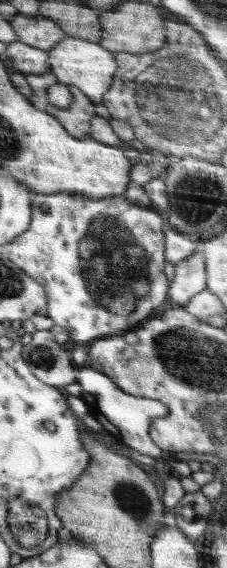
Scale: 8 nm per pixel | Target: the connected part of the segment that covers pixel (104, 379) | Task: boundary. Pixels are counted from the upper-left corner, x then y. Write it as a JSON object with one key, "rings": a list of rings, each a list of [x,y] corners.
{"rings":[[[90,364],[77,368],[76,381],[81,385],[81,399],[87,405],[88,414],[101,422],[104,429],[114,437],[117,443],[124,444],[138,451],[140,454],[148,455],[158,460],[162,450],[156,447],[150,438],[151,419],[167,415],[167,407],[163,407],[159,401],[153,399],[135,399],[133,394],[121,391],[103,372],[91,368]]]}

